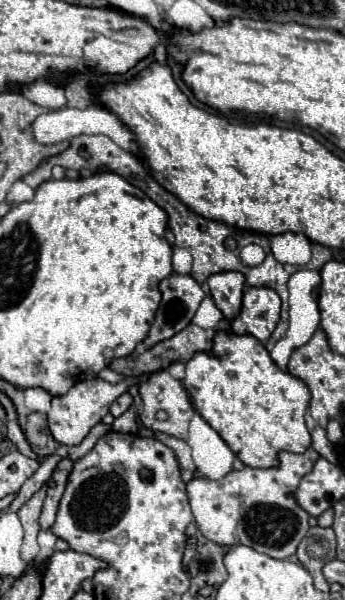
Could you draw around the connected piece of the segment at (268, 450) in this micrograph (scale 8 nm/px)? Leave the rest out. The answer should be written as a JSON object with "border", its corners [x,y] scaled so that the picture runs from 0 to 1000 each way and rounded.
{"border":[[[629,553],[623,563],[617,563],[617,583],[612,590],[600,587],[571,587],[542,607],[536,607],[536,633],[530,633],[530,643],[559,657],[559,667],[565,667],[565,677],[577,683],[577,690],[588,693],[588,700],[664,740],[664,747],[681,753],[681,760],[722,780],[803,780],[809,777],[809,753],[849,753],[849,757],[878,757],[896,743],[901,743],[901,723],[884,710],[884,687],[896,680],[896,650],[884,643],[878,633],[843,627],[838,620],[820,620],[786,597],[780,597],[780,587],[768,583],[768,577],[739,563],[739,560],[687,560],[687,557],[658,557],[658,553]]]}

